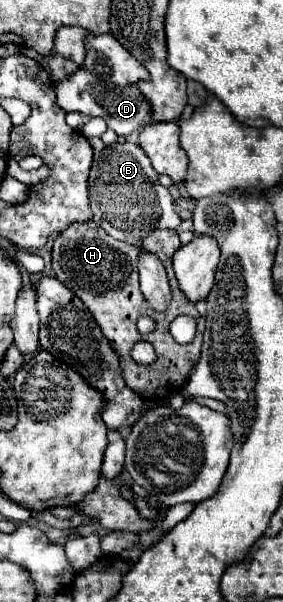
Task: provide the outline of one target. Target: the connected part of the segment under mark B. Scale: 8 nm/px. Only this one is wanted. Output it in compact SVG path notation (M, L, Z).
M89 138L93 148L93 166L89 174L89 200L93 220L99 222L109 236L137 244L155 228L179 228L181 218L173 210L173 196L157 184L157 174L147 154L131 142L105 144L101 138Z

